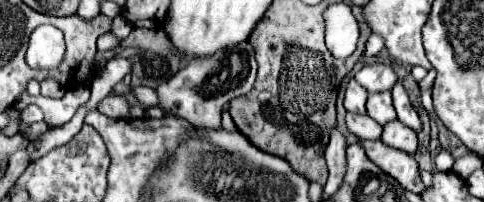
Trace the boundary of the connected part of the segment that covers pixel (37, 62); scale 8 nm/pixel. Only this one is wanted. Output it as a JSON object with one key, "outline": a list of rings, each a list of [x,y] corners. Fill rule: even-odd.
{"outline":[[[39,26],[29,40],[27,48],[27,64],[35,70],[53,70],[63,62],[65,40],[63,32],[53,26]]]}

